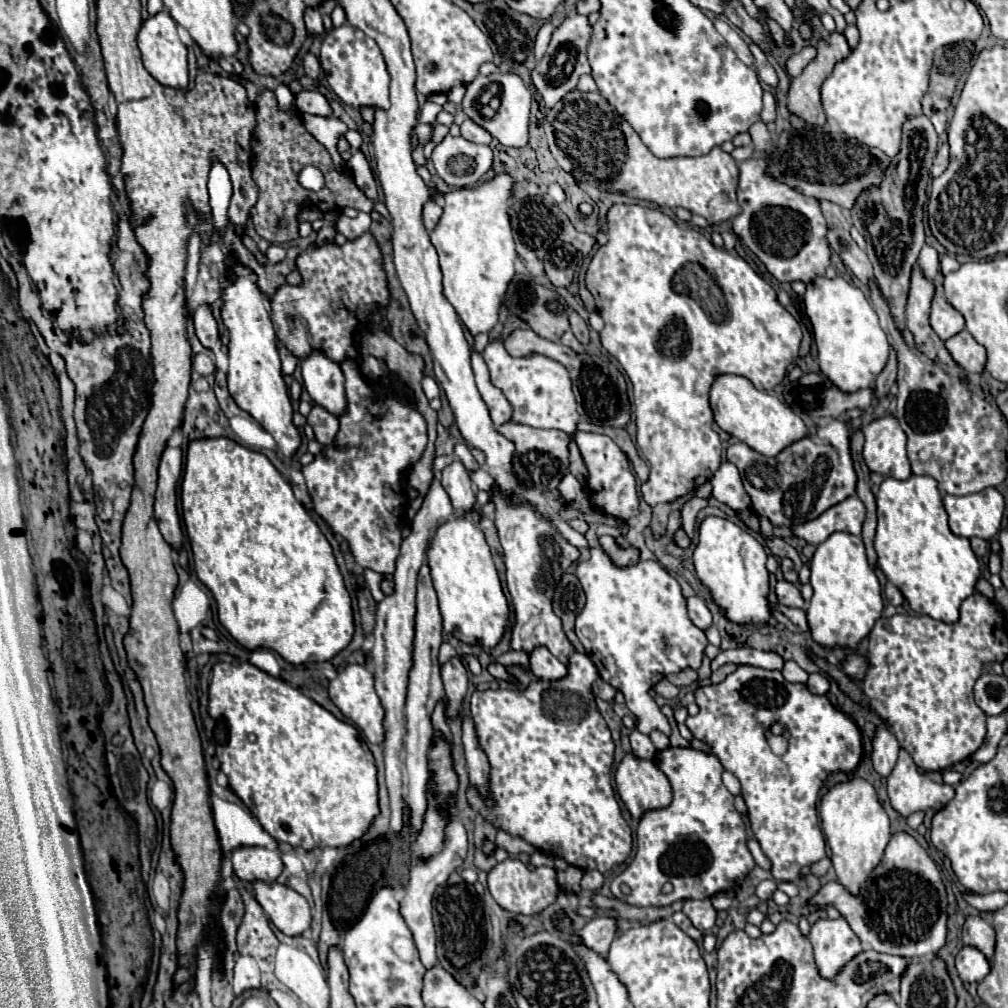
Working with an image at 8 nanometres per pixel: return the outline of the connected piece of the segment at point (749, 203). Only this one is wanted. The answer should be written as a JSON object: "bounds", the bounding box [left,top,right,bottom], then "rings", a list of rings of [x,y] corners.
{"bounds":[733,158,831,282],"rings":[[[763,158],[739,162],[739,172],[737,200],[741,214],[733,218],[735,234],[779,282],[811,282],[817,276],[825,276],[831,264],[831,248],[825,236],[827,224],[819,210],[819,202],[769,176]]]}

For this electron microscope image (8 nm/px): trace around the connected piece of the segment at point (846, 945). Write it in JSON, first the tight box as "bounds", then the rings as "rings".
{"bounds":[809,916,863,980],"rings":[[[843,916],[837,920],[825,918],[813,924],[809,940],[815,952],[819,976],[825,976],[825,980],[837,978],[837,972],[841,972],[841,968],[863,950],[861,940]]]}

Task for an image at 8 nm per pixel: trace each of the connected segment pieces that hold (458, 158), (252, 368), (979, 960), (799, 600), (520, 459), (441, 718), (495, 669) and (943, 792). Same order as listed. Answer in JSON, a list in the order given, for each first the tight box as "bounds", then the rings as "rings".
[{"bounds":[431,136,493,188],"rings":[[[447,136],[433,150],[431,162],[437,176],[441,176],[451,188],[469,188],[491,168],[493,152],[489,146],[473,144],[461,136]]]},{"bounds":[223,258,301,458],"rings":[[[231,258],[225,262],[237,274],[237,280],[223,292],[225,310],[223,322],[229,328],[229,372],[227,384],[233,400],[245,412],[249,412],[277,442],[279,452],[285,458],[293,458],[301,446],[301,434],[293,426],[293,406],[287,392],[287,384],[281,372],[281,360],[277,354],[277,336],[273,332],[273,322],[263,304],[255,274],[247,266],[233,266]]]},{"bounds":[955,948,989,982],"rings":[[[961,948],[955,958],[959,978],[963,982],[981,982],[989,974],[989,960],[975,948]]]},{"bounds":[775,580,805,608],"rings":[[[779,580],[775,592],[777,592],[777,598],[781,604],[791,606],[791,608],[805,608],[805,600],[801,596],[801,590],[797,586],[789,584],[787,580]]]},{"bounds":[499,422,571,492],"rings":[[[505,422],[499,432],[509,438],[515,444],[515,456],[513,456],[513,468],[527,488],[533,488],[537,492],[549,492],[559,486],[563,476],[569,472],[569,442],[571,436],[561,430],[543,430],[533,428],[527,424],[517,422]]]},{"bounds":[431,702,453,748],"rings":[[[440,702],[435,707],[433,714],[431,716],[431,722],[433,725],[433,728],[442,732],[443,736],[445,736],[445,739],[451,744],[451,747],[453,748],[453,739],[452,739],[452,733],[446,723],[445,715],[444,715],[444,709],[445,709],[446,703]]]},{"bounds":[489,662,515,684],"rings":[[[497,662],[489,664],[489,672],[491,672],[497,680],[505,680],[505,682],[509,682],[509,684],[515,684],[515,678],[507,672],[507,668],[505,668],[503,664],[497,664]]]},{"bounds":[887,750,955,818],"rings":[[[905,750],[899,752],[899,760],[887,778],[887,792],[891,806],[903,818],[927,808],[941,810],[955,796],[953,786],[933,782],[919,772],[913,758]]]}]

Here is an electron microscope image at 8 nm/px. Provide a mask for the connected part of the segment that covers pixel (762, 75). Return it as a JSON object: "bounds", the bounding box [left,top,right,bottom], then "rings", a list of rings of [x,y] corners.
{"bounds":[749,44,777,88],"rings":[[[749,44],[749,50],[751,50],[753,56],[755,56],[755,68],[757,68],[759,80],[765,82],[765,84],[769,84],[771,88],[775,88],[775,86],[777,86],[777,74],[775,74],[775,70],[773,70],[773,66],[769,64],[767,56],[763,54],[763,50],[761,50],[757,44]]]}

